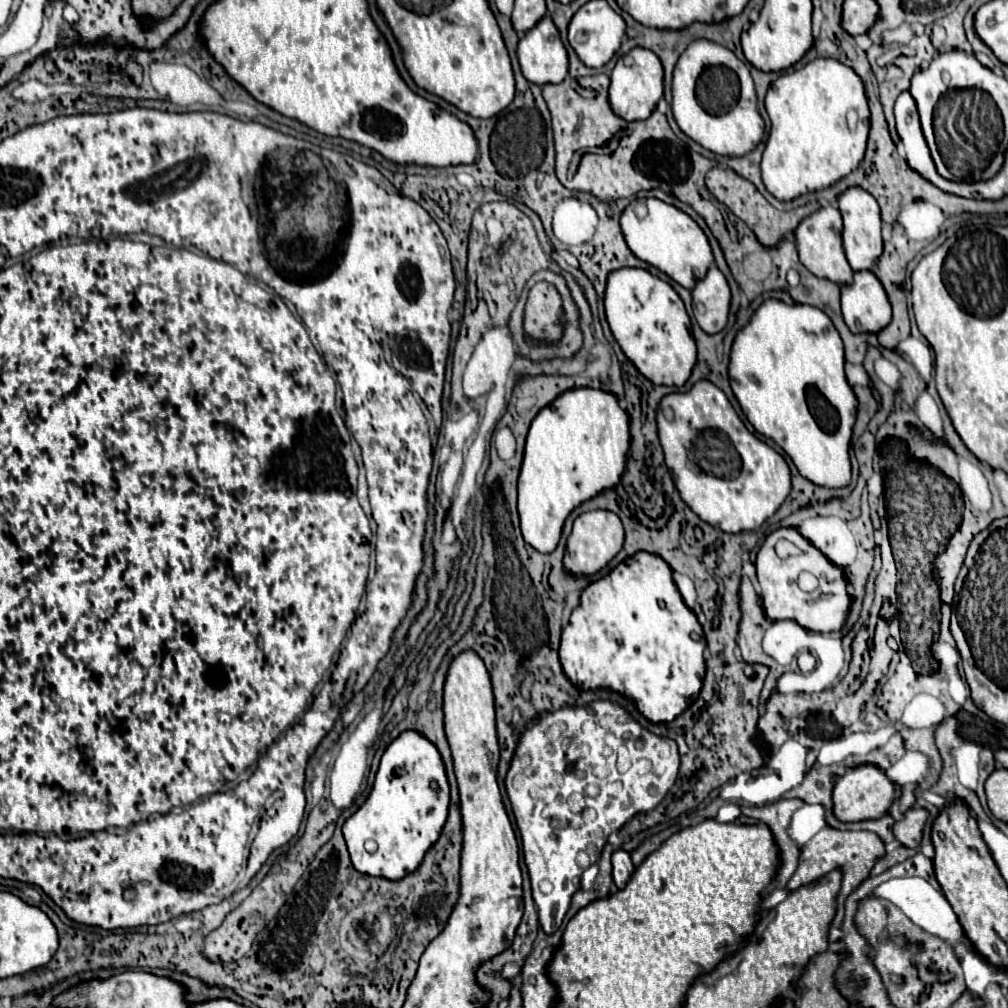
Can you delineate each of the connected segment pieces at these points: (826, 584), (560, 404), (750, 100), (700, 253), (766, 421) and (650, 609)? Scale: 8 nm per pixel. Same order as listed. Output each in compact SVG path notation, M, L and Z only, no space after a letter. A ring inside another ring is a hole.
M781 527L771 535L767 535L765 543L757 553L755 563L757 563L757 579L761 585L761 605L767 619L771 621L791 619L809 631L839 631L843 627L851 605L851 597L847 593L847 579L833 563L825 559L825 555L819 549L815 549L807 539L803 539L803 535L799 535L797 529ZM781 537L797 545L801 553L787 559L777 557L775 541L779 541ZM801 571L811 571L819 579L819 587L813 593L805 593L797 587L797 575Z
M585 387L565 391L563 395L559 395L559 399L555 399L555 403L551 403L551 407L543 407L543 411L539 411L539 415L531 423L525 445L525 459L519 475L519 519L525 543L539 553L553 553L567 515L583 501L601 493L601 489L609 489L619 483L625 471L627 449L629 417L619 407L615 395Z
M697 39L693 41L679 57L675 71L673 71L673 115L677 125L681 127L681 131L685 135L689 135L695 143L703 145L705 149L719 153L719 155L745 155L749 153L763 137L763 119L757 111L757 95L755 95L755 87L753 87L753 79L749 75L747 65L737 59L737 55L733 51L729 51L727 47L713 43L709 39Z
M647 197L645 205L647 215L643 219L639 219L633 213L631 205L625 207L625 211L621 213L621 231L625 235L627 247L633 251L635 257L667 273L673 281L677 281L685 289L693 289L695 275L703 279L707 269L713 265L713 253L703 229L687 213L679 211L677 207L661 199Z
M765 299L749 323L737 331L729 357L729 383L755 431L773 439L795 463L799 473L821 487L845 487L851 481L849 441L857 415L857 399L843 371L843 343L831 319L813 305L787 305Z
M637 551L619 563L605 577L589 583L579 605L571 611L569 623L561 633L559 660L569 681L577 689L613 689L633 699L643 717L653 723L669 723L697 699L705 677L705 639L695 613L683 603L671 575L671 567L659 555Z

